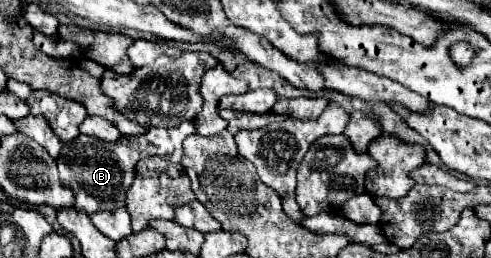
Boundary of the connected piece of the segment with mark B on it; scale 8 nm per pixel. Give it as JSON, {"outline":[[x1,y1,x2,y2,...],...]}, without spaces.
{"outline":[[183,121,179,127,173,129,151,127,151,131,147,131,145,135,119,137,113,143,89,135,79,135,77,139,65,143,57,157,61,183,75,193,75,209,83,209,87,215,103,209,123,207,129,181,133,181,133,165,141,157,151,157,151,155,157,155,171,163,179,163,183,157,181,143,185,137,193,133,195,133,195,123]]}

